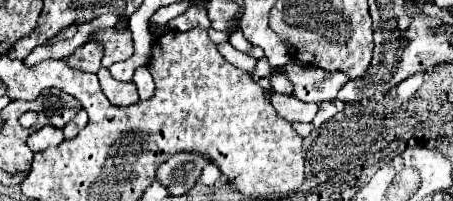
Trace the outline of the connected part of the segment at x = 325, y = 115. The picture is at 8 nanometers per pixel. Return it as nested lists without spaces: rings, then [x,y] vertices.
[[[325,101],[325,103],[321,103],[319,113],[317,113],[317,115],[315,115],[315,119],[313,119],[313,125],[315,125],[315,128],[320,128],[323,123],[333,120],[336,115],[337,107],[335,107],[335,103]]]

